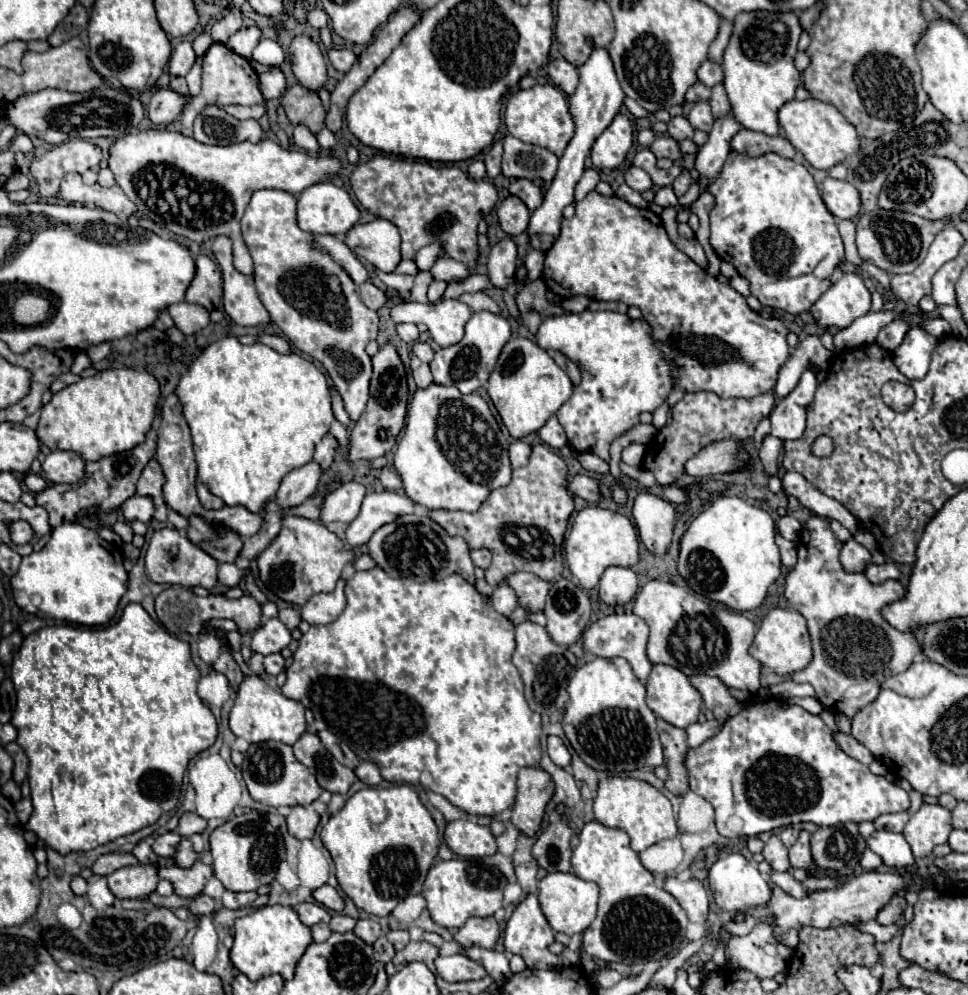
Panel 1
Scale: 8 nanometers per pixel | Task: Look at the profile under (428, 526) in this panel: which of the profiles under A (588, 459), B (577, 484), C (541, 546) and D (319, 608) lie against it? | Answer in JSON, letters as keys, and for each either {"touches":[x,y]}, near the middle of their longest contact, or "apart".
{"A":"apart","B":"apart","C":{"touches":[447,531]},"D":"apart"}

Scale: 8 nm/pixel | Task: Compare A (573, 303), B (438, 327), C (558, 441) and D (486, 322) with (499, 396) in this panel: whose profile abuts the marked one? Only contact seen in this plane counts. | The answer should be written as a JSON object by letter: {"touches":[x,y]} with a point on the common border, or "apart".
{"A":"apart","B":"apart","C":{"touches":[544,423]},"D":{"touches":[497,360]}}

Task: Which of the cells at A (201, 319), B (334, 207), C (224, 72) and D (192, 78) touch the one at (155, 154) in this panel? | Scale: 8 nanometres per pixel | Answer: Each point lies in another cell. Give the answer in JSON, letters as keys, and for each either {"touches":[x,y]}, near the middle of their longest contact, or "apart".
{"A":"apart","B":{"touches":[310,185]},"C":{"touches":[181,132]},"D":"apart"}

